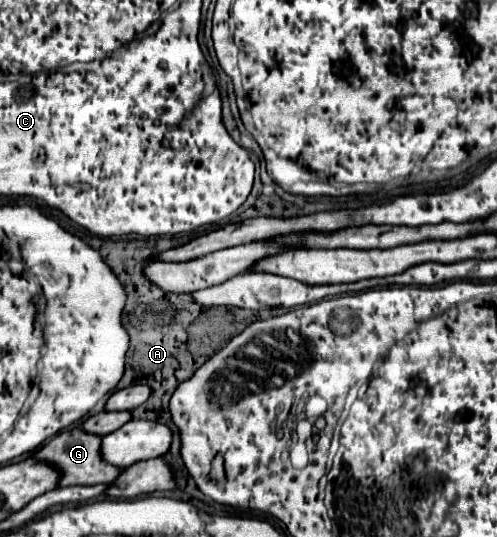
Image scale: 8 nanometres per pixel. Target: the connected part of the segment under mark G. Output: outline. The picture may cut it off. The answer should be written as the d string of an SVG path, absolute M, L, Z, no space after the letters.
M70 426L56 434L48 444L44 444L40 450L36 450L32 456L38 460L46 460L54 464L64 476L60 480L60 486L74 486L74 484L110 484L120 476L120 468L108 464L100 454L100 436L90 436L90 432L84 432L82 426Z

